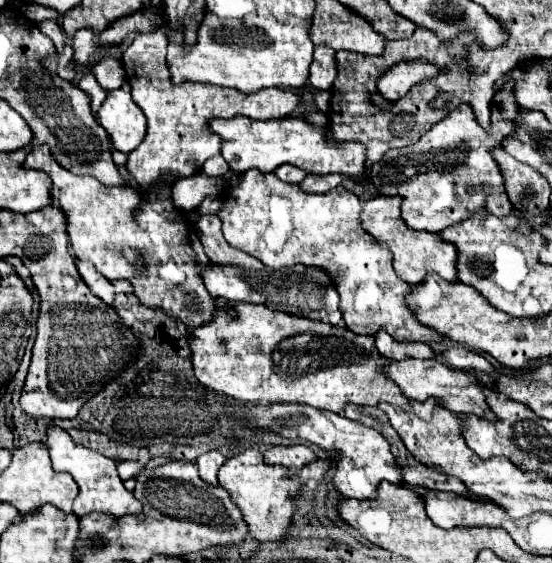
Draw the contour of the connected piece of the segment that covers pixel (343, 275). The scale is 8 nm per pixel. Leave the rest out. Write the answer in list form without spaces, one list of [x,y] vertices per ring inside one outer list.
[[[245,171],[239,175],[237,185],[223,187],[219,199],[221,199],[221,209],[217,211],[217,217],[223,223],[223,237],[227,239],[227,243],[235,249],[241,249],[257,257],[263,265],[267,265],[273,271],[291,267],[295,263],[303,263],[305,267],[317,267],[325,271],[339,293],[341,299],[339,311],[343,313],[343,319],[353,333],[373,335],[385,329],[395,341],[423,341],[423,343],[441,341],[441,335],[417,323],[417,319],[405,305],[405,295],[407,291],[411,291],[409,283],[405,283],[393,273],[391,253],[361,229],[361,221],[359,221],[361,199],[351,191],[347,191],[345,187],[337,187],[323,195],[313,195],[301,191],[299,185],[277,179],[275,173],[261,175],[261,171]]]

